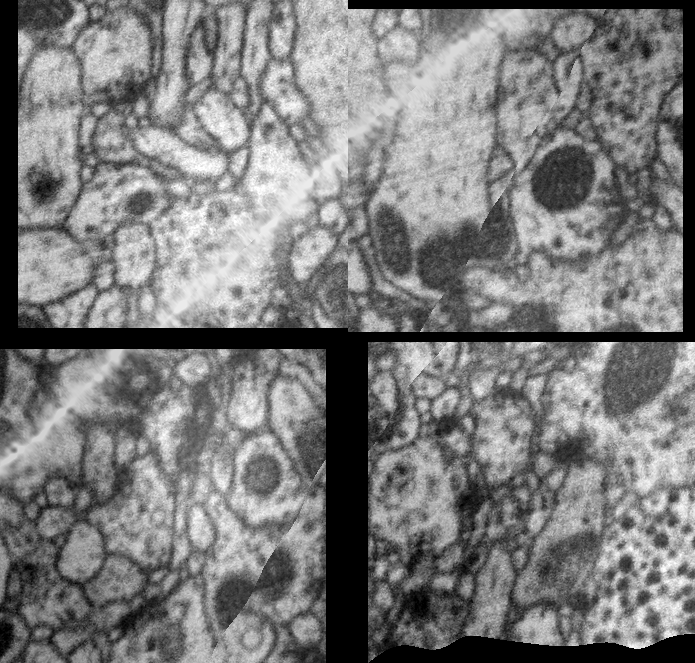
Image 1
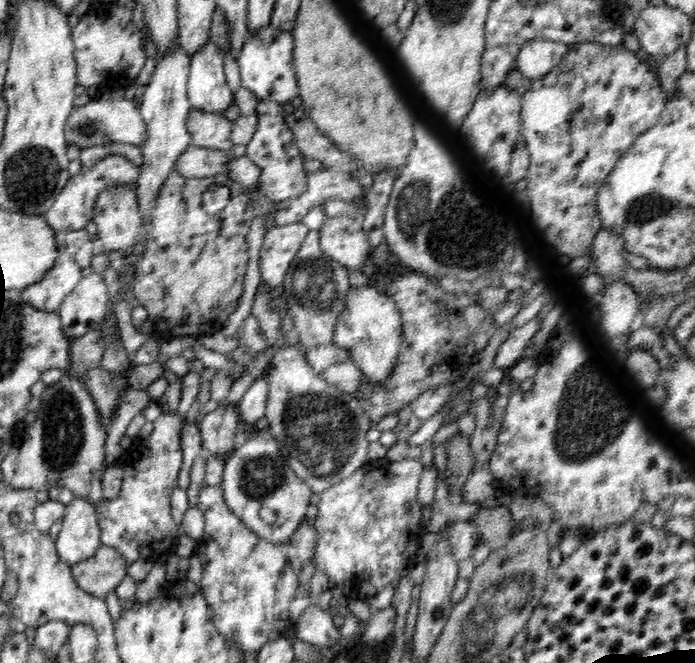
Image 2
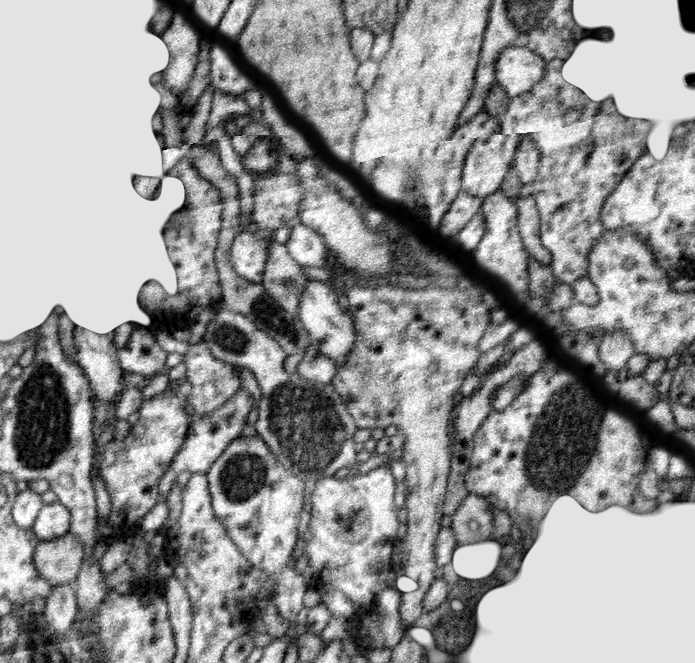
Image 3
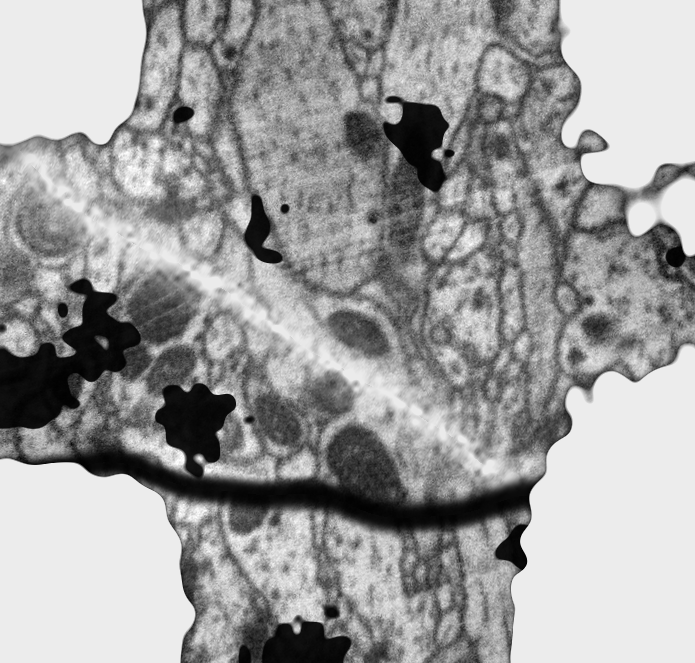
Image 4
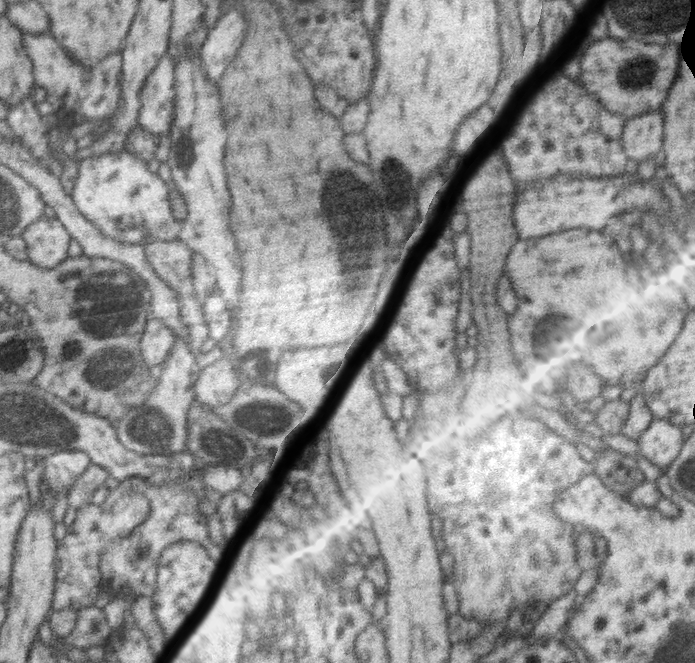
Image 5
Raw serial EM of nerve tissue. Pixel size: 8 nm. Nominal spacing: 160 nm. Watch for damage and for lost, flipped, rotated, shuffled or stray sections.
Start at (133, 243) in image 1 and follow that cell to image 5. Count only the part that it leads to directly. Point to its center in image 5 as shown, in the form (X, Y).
(47, 242)

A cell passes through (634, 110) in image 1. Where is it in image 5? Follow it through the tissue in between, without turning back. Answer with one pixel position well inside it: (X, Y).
(547, 123)

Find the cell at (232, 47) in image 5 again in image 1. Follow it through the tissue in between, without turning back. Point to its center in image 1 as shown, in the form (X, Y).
(283, 32)

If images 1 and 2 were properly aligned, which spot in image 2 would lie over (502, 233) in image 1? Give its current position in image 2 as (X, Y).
(503, 255)

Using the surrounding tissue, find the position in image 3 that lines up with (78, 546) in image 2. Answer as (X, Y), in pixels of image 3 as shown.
(53, 533)

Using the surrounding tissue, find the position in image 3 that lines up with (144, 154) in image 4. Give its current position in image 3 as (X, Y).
(167, 77)

